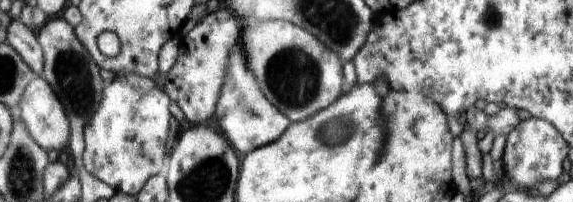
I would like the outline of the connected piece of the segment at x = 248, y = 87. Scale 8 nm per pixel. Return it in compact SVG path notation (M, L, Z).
M237 37L235 45L229 51L225 83L221 87L211 123L215 123L219 127L219 131L225 131L225 135L229 137L229 143L243 157L249 155L251 151L259 149L259 147L267 147L271 141L277 141L291 125L289 117L285 117L277 107L273 107L269 103L269 99L265 99L263 91L259 89L257 77L255 77L253 69L247 63L247 53L245 53L243 41L239 37Z

